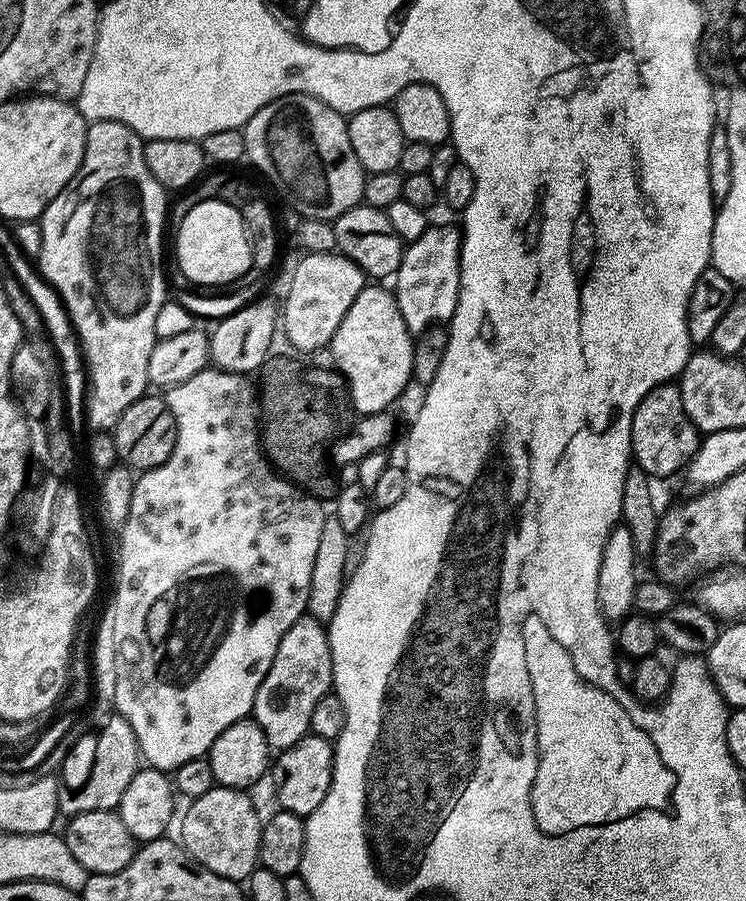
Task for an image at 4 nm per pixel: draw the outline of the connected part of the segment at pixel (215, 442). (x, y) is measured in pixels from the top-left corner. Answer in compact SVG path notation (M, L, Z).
M209 366L194 374L194 378L167 389L166 399L176 419L176 445L162 466L141 471L136 476L134 494L130 498L130 514L118 532L120 577L116 580L116 592L110 596L116 604L116 641L120 651L115 711L126 722L130 722L130 730L134 730L143 763L169 774L175 773L182 762L190 762L199 756L207 757L218 734L251 713L258 686L262 686L262 678L266 678L274 662L274 654L278 654L278 642L282 642L282 634L286 634L286 630L290 630L290 626L294 626L294 622L298 622L298 618L308 611L310 580L326 517L325 505L277 472L264 455L262 432L258 427L258 392L253 381L251 384L248 380L251 379L247 375L223 372L221 368Z

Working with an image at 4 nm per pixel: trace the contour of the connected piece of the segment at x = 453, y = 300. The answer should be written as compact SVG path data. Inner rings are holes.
M440 224L437 228L436 225L429 226L422 238L411 241L405 247L404 257L394 277L394 295L409 332L419 334L451 321L460 293L461 235L459 227L451 228L448 224Z

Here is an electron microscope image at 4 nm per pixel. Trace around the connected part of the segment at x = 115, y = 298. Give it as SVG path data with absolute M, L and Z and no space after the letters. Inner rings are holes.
M94 120L89 123L86 134L86 150L82 158L82 166L74 174L74 178L61 190L58 198L50 202L50 206L41 214L38 221L42 230L42 250L38 257L38 271L56 290L65 308L68 309L68 318L72 321L73 329L82 345L82 356L86 361L86 376L90 383L86 388L86 424L96 432L108 432L115 429L118 418L139 396L149 391L148 371L150 370L150 350L156 345L154 321L158 319L158 310L162 310L166 293L166 257L164 258L164 215L168 212L169 193L150 174L150 166L146 166L144 157L145 141L130 126L117 120Z

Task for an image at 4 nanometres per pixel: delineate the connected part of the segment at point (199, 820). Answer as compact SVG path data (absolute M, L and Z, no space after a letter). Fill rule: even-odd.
M217 786L206 790L206 794L187 805L178 835L179 843L193 860L206 866L206 870L237 882L247 881L260 859L262 816L256 813L248 795L239 788Z

